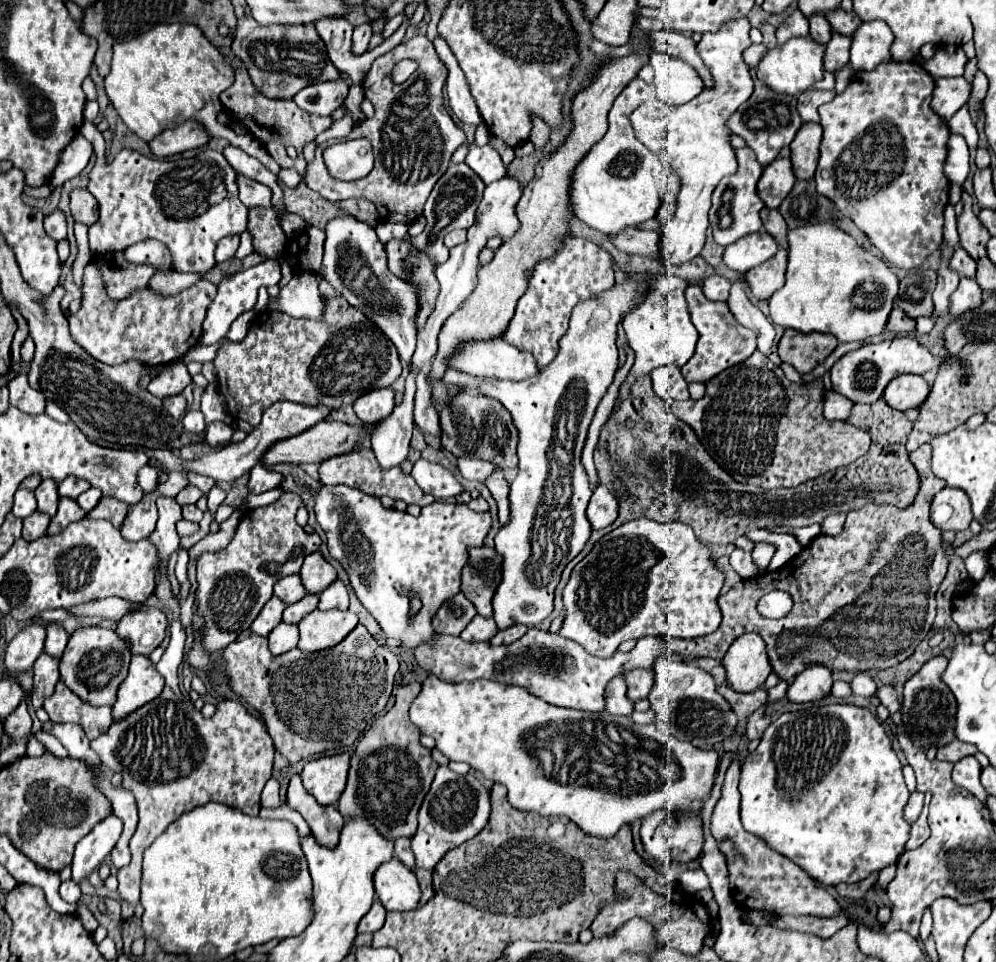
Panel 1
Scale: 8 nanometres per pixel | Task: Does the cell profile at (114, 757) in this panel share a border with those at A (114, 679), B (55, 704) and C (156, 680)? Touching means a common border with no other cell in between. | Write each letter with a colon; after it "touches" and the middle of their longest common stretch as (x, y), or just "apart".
A: apart
B: touches (103, 733)
C: touches (150, 700)

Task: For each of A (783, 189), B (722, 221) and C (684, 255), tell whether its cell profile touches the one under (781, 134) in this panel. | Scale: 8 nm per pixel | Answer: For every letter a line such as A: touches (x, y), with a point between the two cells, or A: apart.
A: touches (770, 162)
B: touches (755, 156)
C: touches (742, 102)

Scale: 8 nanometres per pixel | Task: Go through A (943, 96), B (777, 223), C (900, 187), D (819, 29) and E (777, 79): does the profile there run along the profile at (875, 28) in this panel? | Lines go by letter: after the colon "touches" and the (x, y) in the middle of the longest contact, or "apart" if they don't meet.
A: apart
B: apart
C: touches (874, 68)
D: apart
E: apart

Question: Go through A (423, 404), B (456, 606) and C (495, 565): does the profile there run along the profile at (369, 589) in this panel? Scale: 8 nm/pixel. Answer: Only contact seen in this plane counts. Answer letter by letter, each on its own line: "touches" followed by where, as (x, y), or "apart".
A: apart
B: touches (439, 608)
C: touches (465, 564)

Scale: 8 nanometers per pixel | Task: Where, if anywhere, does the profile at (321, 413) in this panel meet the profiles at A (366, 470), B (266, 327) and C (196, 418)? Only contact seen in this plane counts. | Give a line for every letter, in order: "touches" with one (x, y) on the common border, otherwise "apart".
A: apart
B: touches (293, 402)
C: apart

